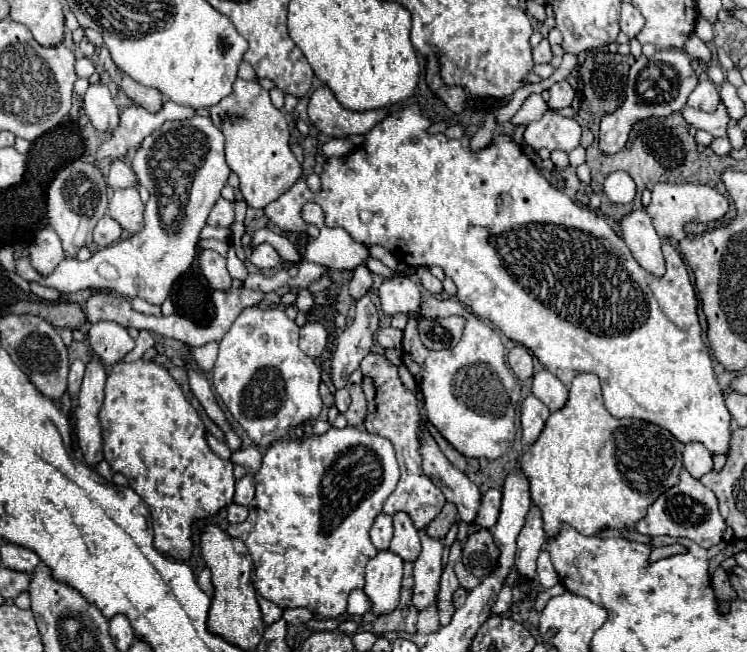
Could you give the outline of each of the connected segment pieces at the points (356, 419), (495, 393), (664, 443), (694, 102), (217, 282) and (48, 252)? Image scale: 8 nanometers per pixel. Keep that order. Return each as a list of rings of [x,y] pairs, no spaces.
[[[351,384],[347,390],[349,390],[353,402],[351,402],[349,410],[345,412],[345,418],[351,426],[359,426],[359,424],[363,424],[363,418],[367,414],[367,400],[365,400],[361,384]]]
[[[457,298],[423,300],[425,318],[463,316],[465,330],[459,344],[451,350],[429,352],[421,348],[415,322],[409,320],[403,334],[403,364],[415,376],[427,408],[429,422],[441,436],[467,458],[495,460],[503,456],[515,440],[515,404],[519,402],[519,382],[503,358],[503,344],[497,330],[473,312],[469,312]]]
[[[579,374],[569,386],[567,404],[549,414],[537,442],[521,456],[521,470],[531,482],[531,500],[541,508],[547,536],[555,536],[561,522],[569,522],[575,530],[585,530],[585,536],[593,536],[603,528],[621,530],[635,526],[655,498],[679,482],[679,470],[683,468],[681,450],[683,444],[665,428],[633,418],[613,418],[601,400],[599,376]]]
[[[701,80],[697,88],[689,94],[687,106],[689,108],[699,108],[703,112],[714,112],[720,102],[720,95],[715,84],[710,80]]]
[[[203,250],[199,256],[199,266],[213,290],[225,290],[227,286],[231,286],[231,276],[225,268],[225,258],[219,256],[215,250]]]
[[[45,226],[35,234],[33,242],[29,244],[29,254],[31,262],[35,262],[35,270],[41,274],[49,274],[65,258],[61,240],[51,226]]]

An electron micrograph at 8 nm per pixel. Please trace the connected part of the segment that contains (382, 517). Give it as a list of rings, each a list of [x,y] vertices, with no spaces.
[[[379,514],[371,526],[371,542],[377,550],[387,550],[389,542],[393,538],[393,524],[391,524],[391,516],[387,514]]]

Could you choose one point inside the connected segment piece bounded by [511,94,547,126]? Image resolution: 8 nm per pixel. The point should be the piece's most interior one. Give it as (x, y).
(534, 107)

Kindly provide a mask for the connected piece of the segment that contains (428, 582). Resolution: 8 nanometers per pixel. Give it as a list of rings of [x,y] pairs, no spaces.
[[[419,530],[421,536],[421,554],[413,562],[413,604],[417,610],[425,610],[429,604],[435,604],[437,592],[439,592],[439,578],[443,572],[443,544],[441,540],[431,538],[425,530]]]

